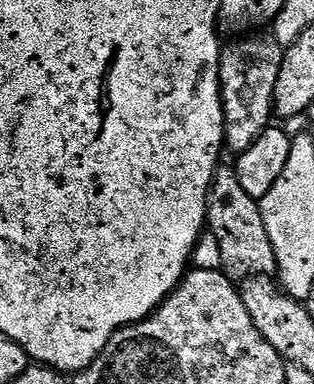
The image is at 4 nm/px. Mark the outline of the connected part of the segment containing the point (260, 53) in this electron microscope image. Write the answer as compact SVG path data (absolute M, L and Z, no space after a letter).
M244 37L221 50L220 92L223 101L225 144L234 153L245 151L263 133L274 115L273 95L278 70L283 59L283 46L274 39Z

